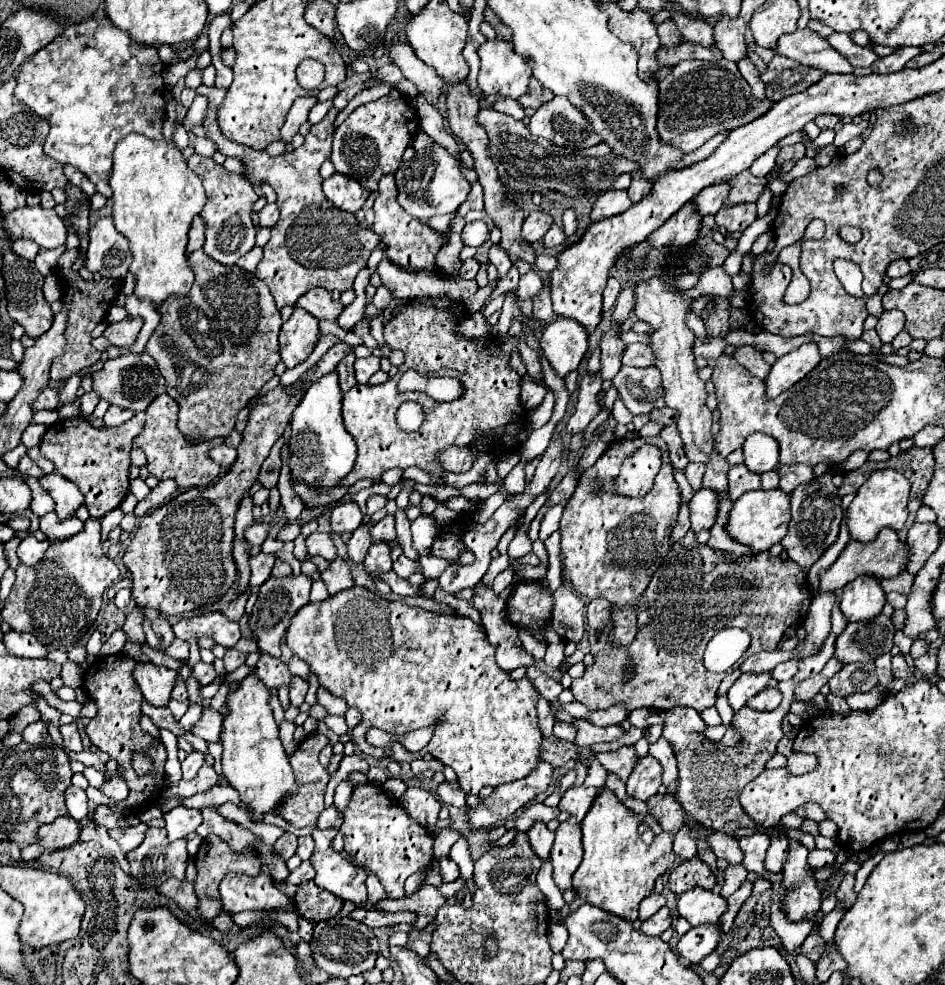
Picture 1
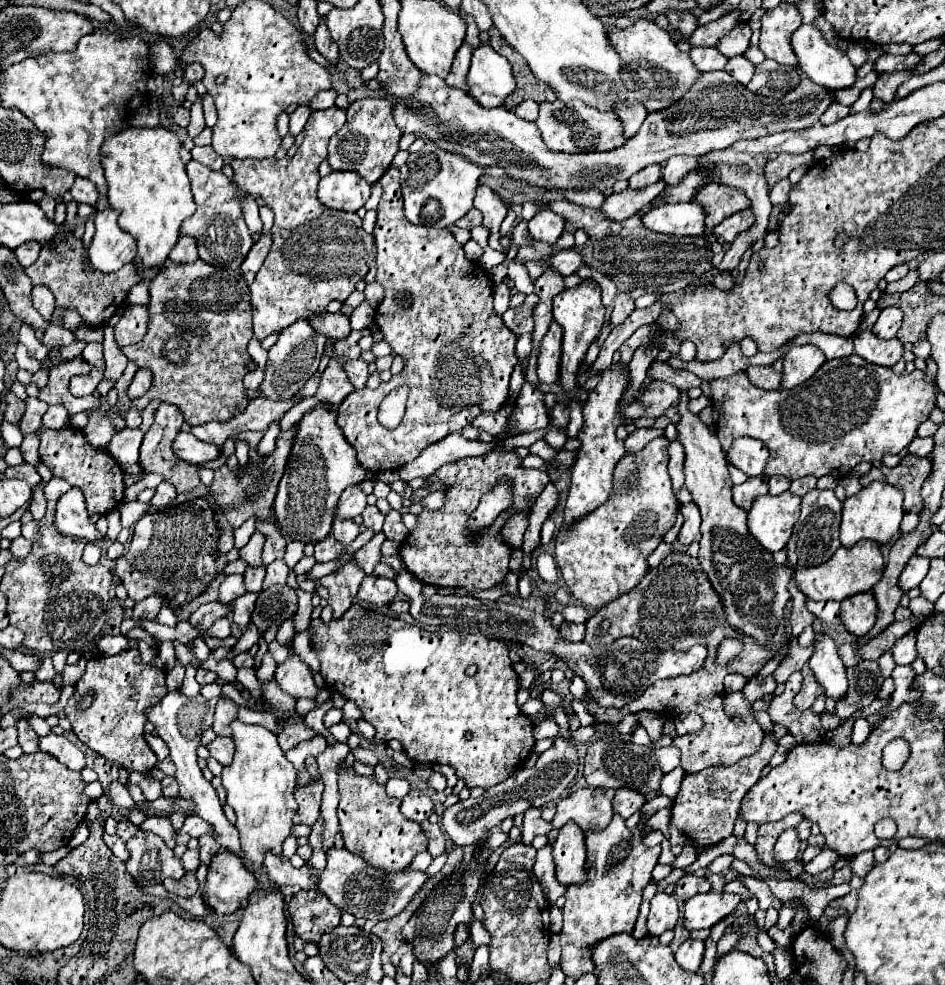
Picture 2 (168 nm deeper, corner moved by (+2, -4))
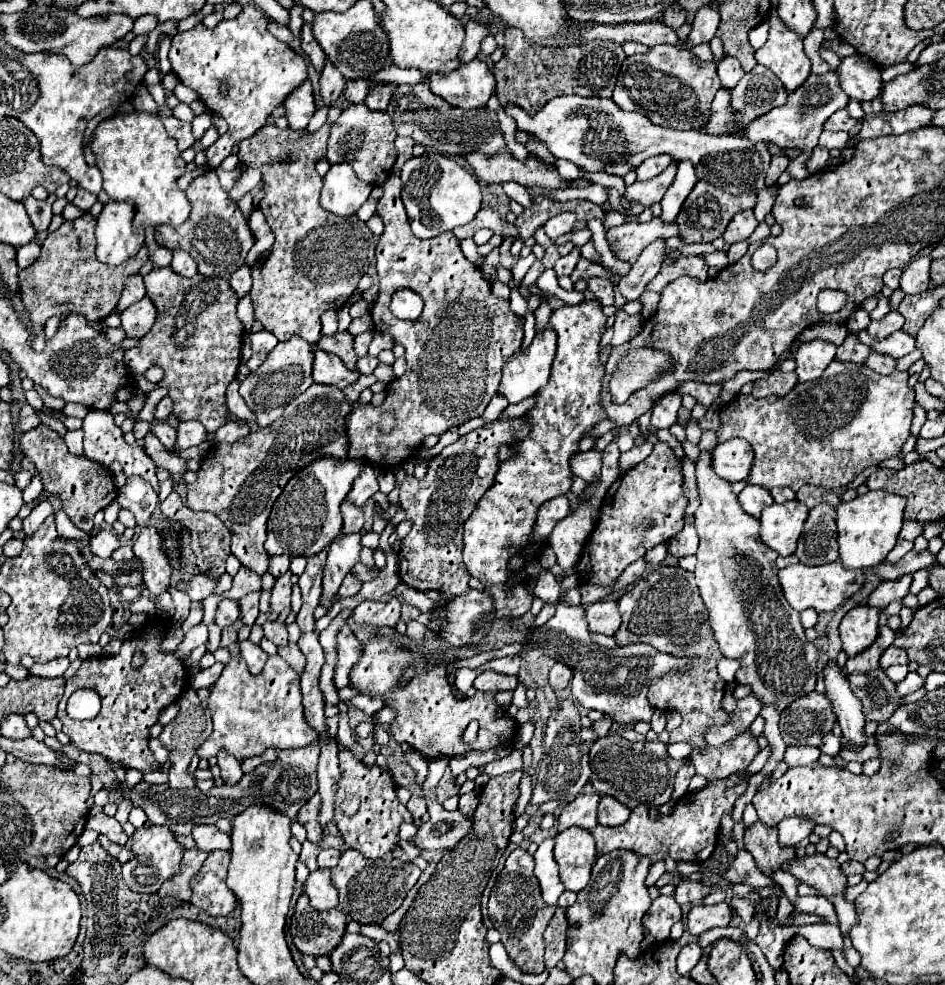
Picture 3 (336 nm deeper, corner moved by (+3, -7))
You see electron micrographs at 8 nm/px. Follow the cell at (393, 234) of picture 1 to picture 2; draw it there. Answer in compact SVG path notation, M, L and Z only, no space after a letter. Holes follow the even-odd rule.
M391 166L381 176L379 184L383 186L383 196L377 208L377 224L373 236L377 246L377 282L385 288L385 298L375 312L375 322L383 332L383 340L393 348L395 354L405 358L405 368L401 374L393 376L389 382L379 384L375 390L363 388L351 392L337 408L337 424L341 426L343 436L357 450L359 464L373 474L405 466L409 460L415 460L429 444L435 444L453 432L461 432L481 412L499 412L501 406L509 400L509 376L517 364L513 352L517 338L505 328L501 316L493 314L493 282L489 272L483 270L477 262L465 260L463 246L453 238L449 230L415 226L405 218L397 168ZM401 292L413 296L409 308L397 304L397 294ZM403 384L409 386L407 410L401 424L389 430L379 424L377 408L393 388Z

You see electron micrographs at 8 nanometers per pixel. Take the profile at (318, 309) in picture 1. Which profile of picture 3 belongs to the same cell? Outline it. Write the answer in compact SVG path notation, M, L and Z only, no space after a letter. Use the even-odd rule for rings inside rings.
M344 331L344 333L336 333L332 337L324 335L324 339L320 339L320 343L318 343L318 349L338 355L346 363L346 367L352 367L352 371L356 371L358 357L356 357L352 345L354 345L354 337L348 331Z

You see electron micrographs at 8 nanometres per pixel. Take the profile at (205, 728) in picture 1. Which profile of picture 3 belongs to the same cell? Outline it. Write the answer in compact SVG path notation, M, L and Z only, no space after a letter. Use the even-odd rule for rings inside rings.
M220 751L218 767L222 771L222 779L226 785L236 785L244 775L240 769L240 761L236 757L230 757L226 751Z

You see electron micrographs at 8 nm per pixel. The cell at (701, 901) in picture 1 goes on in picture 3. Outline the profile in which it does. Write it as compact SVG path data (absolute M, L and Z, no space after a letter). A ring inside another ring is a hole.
M718 903L714 907L694 905L688 913L688 931L692 935L702 935L712 927L728 927L732 919L732 909L728 903Z

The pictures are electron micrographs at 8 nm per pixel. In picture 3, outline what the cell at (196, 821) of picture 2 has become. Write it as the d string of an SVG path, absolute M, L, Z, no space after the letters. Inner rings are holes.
M198 825L192 829L192 837L196 841L196 847L202 851L230 851L230 835L218 831L216 825Z

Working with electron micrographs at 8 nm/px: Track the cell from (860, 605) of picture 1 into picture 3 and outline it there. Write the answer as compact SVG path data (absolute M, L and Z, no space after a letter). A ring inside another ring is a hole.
M868 605L854 607L844 615L838 631L840 631L840 639L842 639L842 649L848 657L860 655L876 641L878 615L880 615L880 611L876 611L874 607L868 607Z

